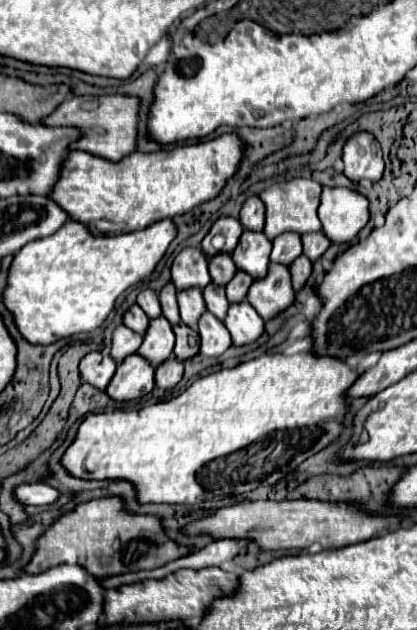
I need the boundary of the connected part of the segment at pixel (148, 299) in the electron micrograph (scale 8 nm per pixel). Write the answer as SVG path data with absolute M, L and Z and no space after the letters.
M151 288L141 290L137 296L137 304L147 312L149 318L161 316L161 304L159 304L159 296L155 290L151 290Z

